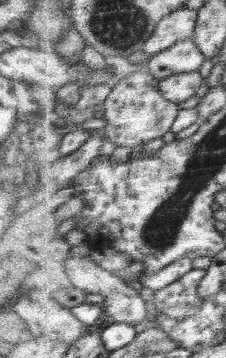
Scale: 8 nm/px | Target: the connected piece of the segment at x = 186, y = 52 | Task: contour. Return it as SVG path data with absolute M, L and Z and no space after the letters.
M190 37L151 57L145 67L148 72L163 80L175 74L199 71L206 58L198 43Z

